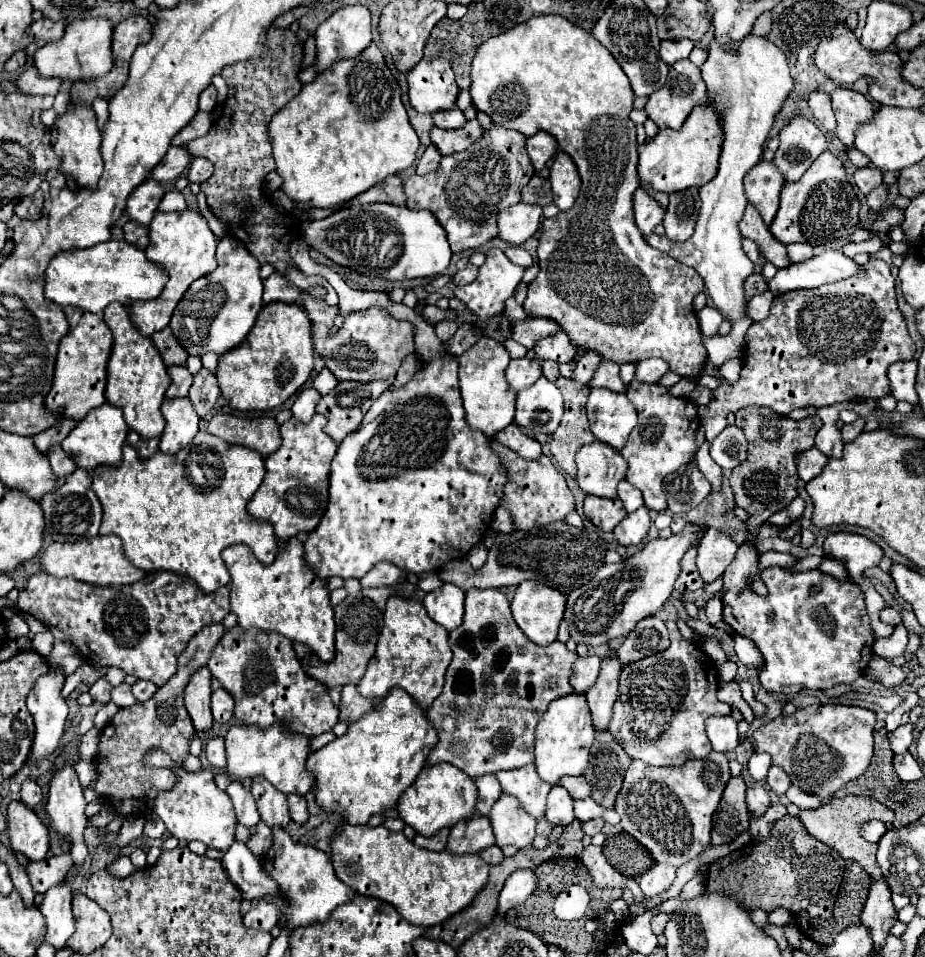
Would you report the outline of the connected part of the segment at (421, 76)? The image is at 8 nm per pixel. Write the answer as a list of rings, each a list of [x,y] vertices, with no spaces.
[[[422,59],[414,69],[408,71],[410,103],[418,113],[436,113],[450,109],[456,103],[458,85],[454,81],[454,71],[448,61]]]

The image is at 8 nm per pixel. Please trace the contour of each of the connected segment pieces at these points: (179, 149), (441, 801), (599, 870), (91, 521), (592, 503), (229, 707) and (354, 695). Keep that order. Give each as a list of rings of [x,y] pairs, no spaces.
[[[170,145],[164,161],[154,167],[154,173],[150,173],[150,179],[156,179],[160,183],[174,181],[174,179],[178,179],[186,171],[186,167],[192,163],[192,159],[194,157],[186,151],[186,147]]]
[[[426,765],[416,781],[402,793],[396,809],[400,813],[400,819],[410,825],[420,835],[434,835],[442,827],[452,827],[462,819],[470,819],[476,811],[474,805],[478,801],[478,791],[474,783],[470,783],[470,777],[462,773],[460,769],[454,769],[452,765]]]
[[[588,845],[584,847],[584,851],[580,853],[580,859],[584,863],[584,867],[588,869],[590,877],[592,877],[592,883],[594,887],[608,887],[608,889],[629,889],[636,901],[629,907],[629,911],[634,913],[644,913],[644,894],[641,891],[639,884],[630,879],[630,877],[624,877],[620,875],[618,871],[614,871],[604,853],[602,853],[602,847],[596,847],[596,845]]]
[[[76,467],[76,471],[66,479],[64,485],[60,485],[54,493],[46,495],[40,501],[46,517],[46,533],[52,535],[54,541],[70,543],[80,537],[96,537],[98,527],[102,521],[102,505],[98,497],[92,493],[92,477],[86,469]]]
[[[586,495],[584,515],[600,531],[612,531],[626,517],[626,509],[618,497],[616,499],[598,499],[598,497]]]
[[[222,687],[212,691],[212,715],[214,715],[214,721],[218,723],[226,723],[234,715],[234,701],[230,693]]]
[[[356,685],[342,687],[342,701],[340,701],[340,719],[346,723],[354,723],[362,715],[372,711],[372,703],[368,697],[362,697]]]

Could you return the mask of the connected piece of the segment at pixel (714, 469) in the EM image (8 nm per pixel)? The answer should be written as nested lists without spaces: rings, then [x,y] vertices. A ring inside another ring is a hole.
[[[698,453],[696,461],[698,461],[700,471],[710,479],[712,487],[714,489],[720,489],[720,485],[722,485],[722,469],[714,463],[714,459],[708,453]]]

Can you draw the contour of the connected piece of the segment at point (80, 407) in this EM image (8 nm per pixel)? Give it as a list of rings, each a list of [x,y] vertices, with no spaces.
[[[64,307],[70,331],[68,335],[60,341],[58,349],[58,359],[56,359],[56,375],[54,375],[54,385],[46,397],[48,409],[54,409],[62,417],[80,421],[84,415],[98,405],[106,403],[104,399],[104,389],[106,389],[106,367],[112,351],[112,331],[104,323],[102,315],[88,313],[84,309],[74,309],[74,307]]]

